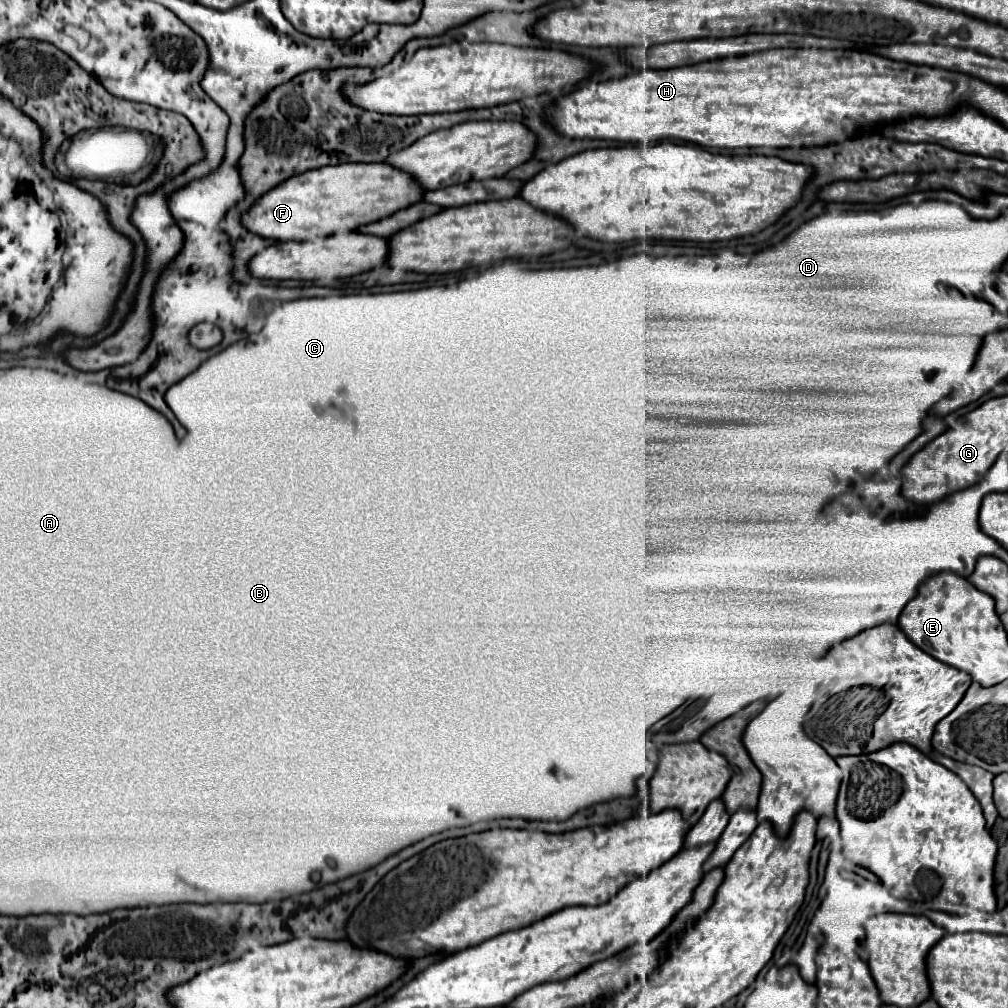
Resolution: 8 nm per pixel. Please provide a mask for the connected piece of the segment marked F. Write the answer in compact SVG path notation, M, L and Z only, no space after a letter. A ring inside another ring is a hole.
M343 163L335 167L321 167L315 171L307 171L303 175L295 175L293 179L287 179L273 191L265 193L249 213L243 215L243 225L269 239L279 241L309 241L315 237L329 237L339 231L355 231L361 225L369 225L377 219L385 219L411 203L423 201L423 187L405 171L387 165L387 163Z

